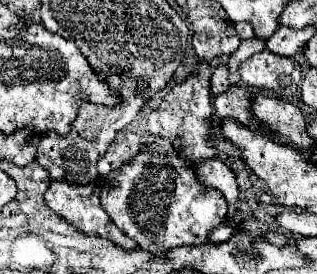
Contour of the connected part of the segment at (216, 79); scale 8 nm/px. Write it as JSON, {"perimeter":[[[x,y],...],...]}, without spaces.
{"perimeter":[[[217,64],[213,68],[213,74],[211,74],[211,94],[213,96],[219,96],[223,94],[225,90],[229,88],[229,80],[227,80],[227,64]]]}

